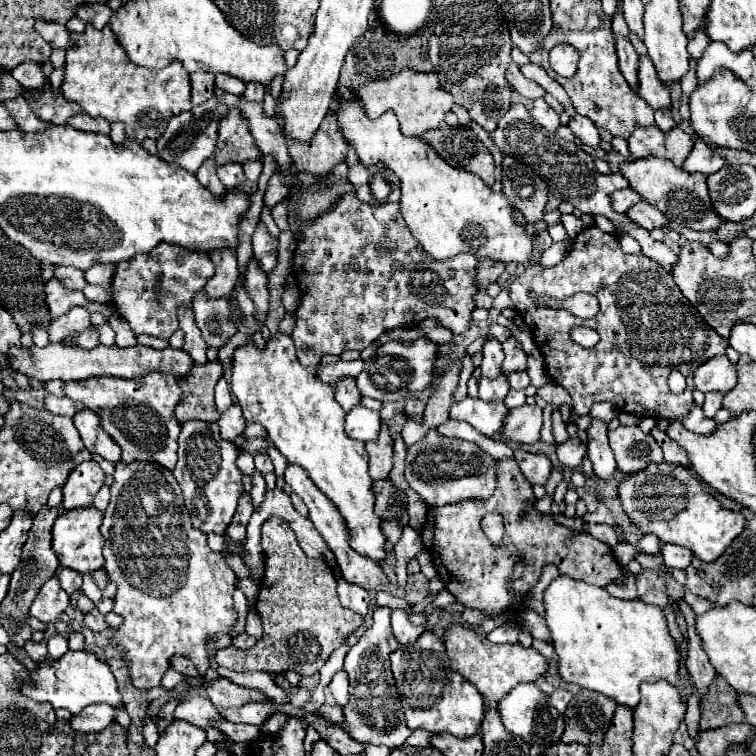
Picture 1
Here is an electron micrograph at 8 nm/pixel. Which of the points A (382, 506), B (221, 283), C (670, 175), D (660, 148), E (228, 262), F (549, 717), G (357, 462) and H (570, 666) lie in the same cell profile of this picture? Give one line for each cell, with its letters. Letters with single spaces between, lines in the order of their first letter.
A
B E
C
D
F
G
H

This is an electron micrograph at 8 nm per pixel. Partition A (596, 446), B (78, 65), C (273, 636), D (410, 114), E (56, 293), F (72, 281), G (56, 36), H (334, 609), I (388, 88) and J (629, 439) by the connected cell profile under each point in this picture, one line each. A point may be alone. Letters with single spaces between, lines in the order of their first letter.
A
B
C H
D I
E
F
G
J

